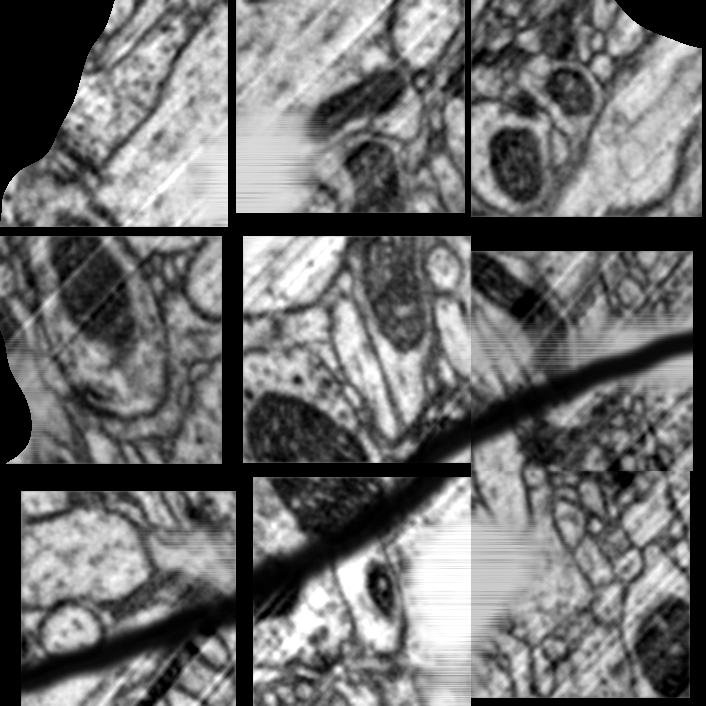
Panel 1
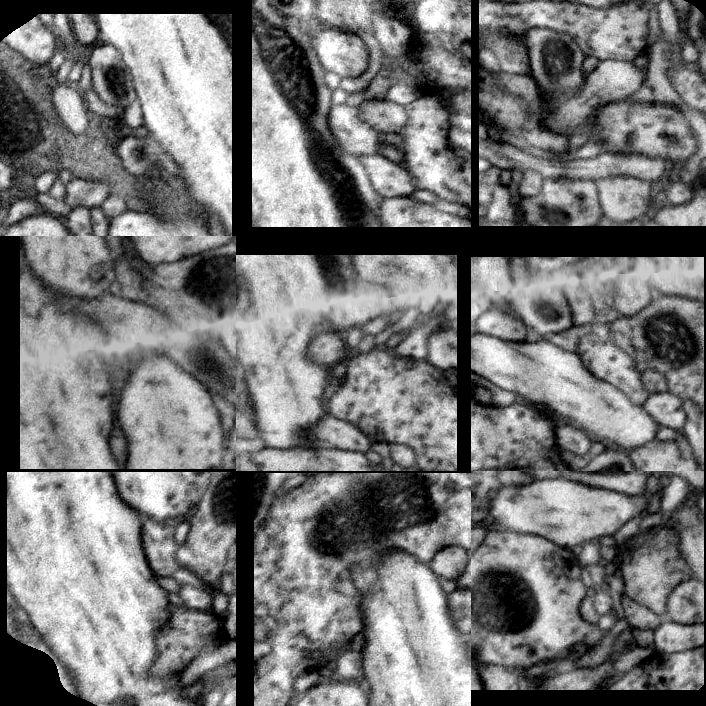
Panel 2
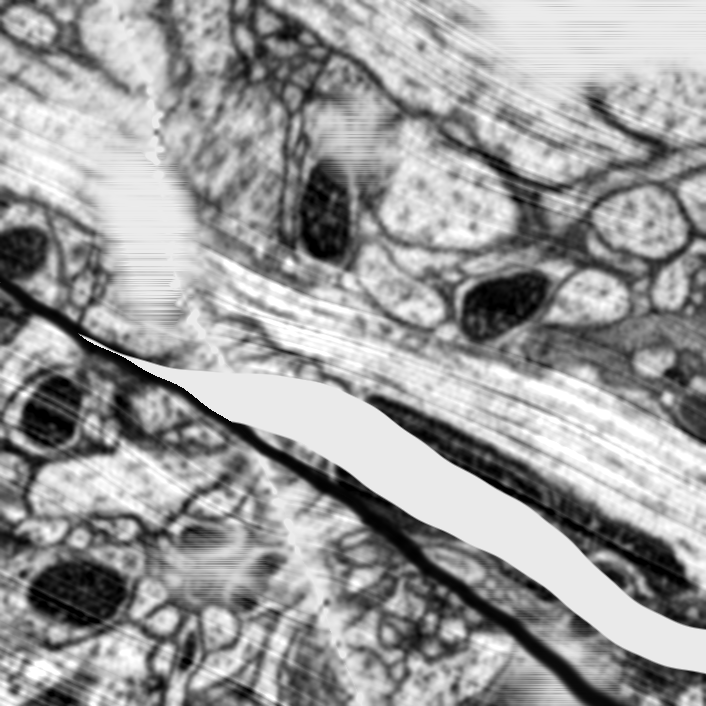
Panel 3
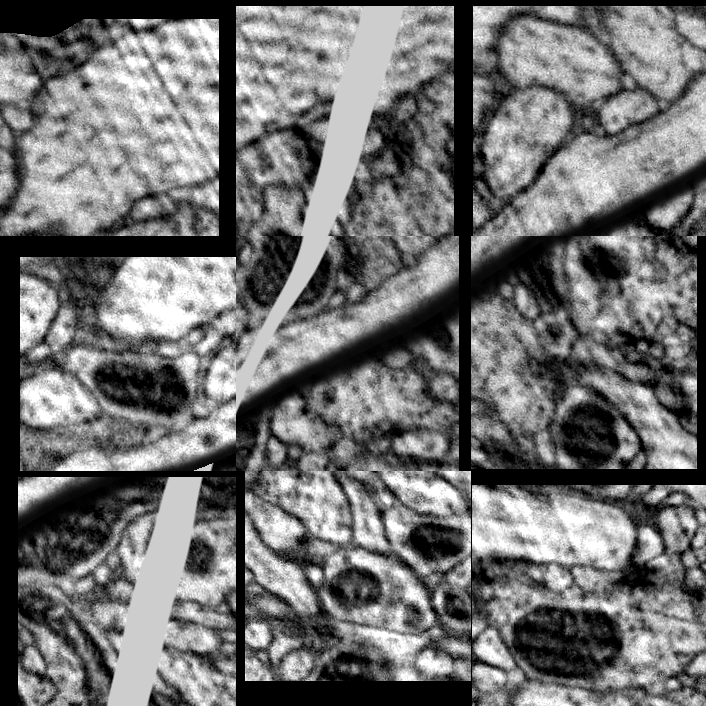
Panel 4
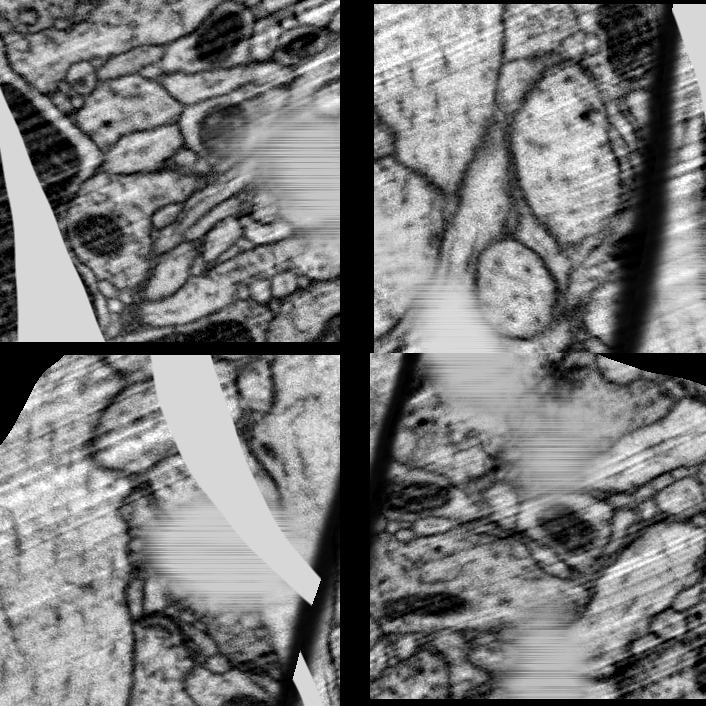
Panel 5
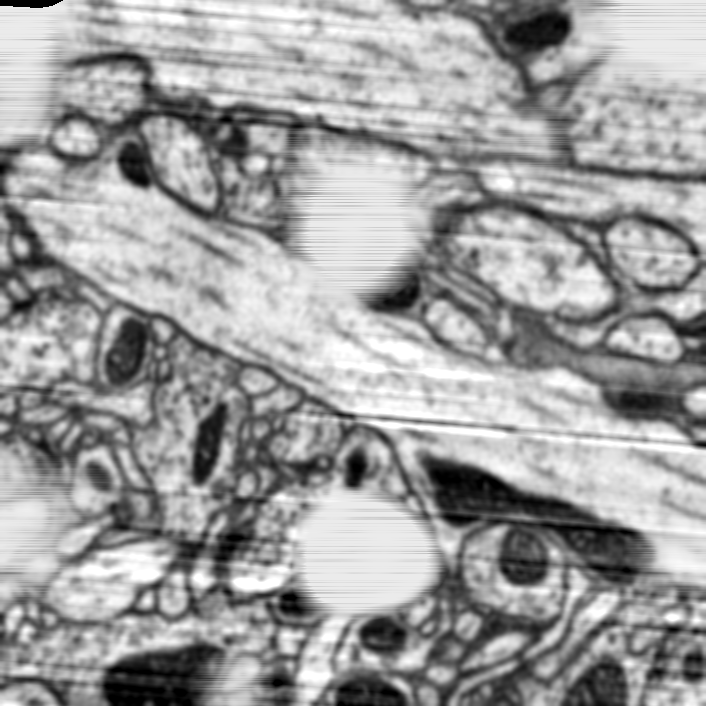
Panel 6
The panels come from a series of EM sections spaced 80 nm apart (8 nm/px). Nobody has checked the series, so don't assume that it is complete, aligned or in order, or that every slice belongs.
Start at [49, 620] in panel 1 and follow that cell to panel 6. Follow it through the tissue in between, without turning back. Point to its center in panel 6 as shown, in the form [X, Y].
[76, 138]

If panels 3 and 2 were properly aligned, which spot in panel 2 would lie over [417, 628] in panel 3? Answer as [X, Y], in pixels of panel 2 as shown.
[462, 90]

